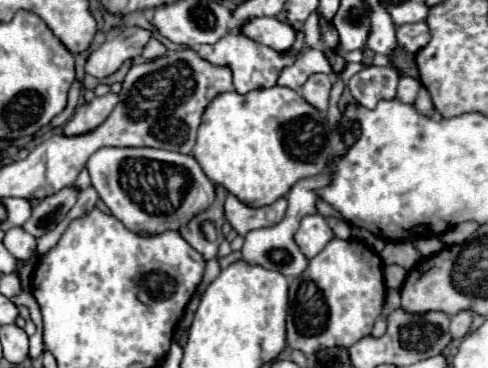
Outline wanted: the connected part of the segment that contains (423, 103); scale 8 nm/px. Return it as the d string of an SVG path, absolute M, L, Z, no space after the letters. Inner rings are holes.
M422 87L422 89L420 89L420 93L418 93L418 97L416 97L414 105L416 105L416 109L418 109L420 113L432 115L434 107L432 107L432 99L430 99L430 93L426 91L426 87Z

